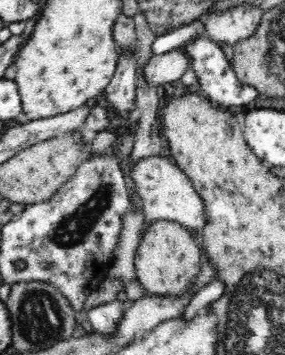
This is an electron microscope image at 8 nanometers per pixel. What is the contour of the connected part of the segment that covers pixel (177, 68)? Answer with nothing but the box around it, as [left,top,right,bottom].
[144,48,190,86]

